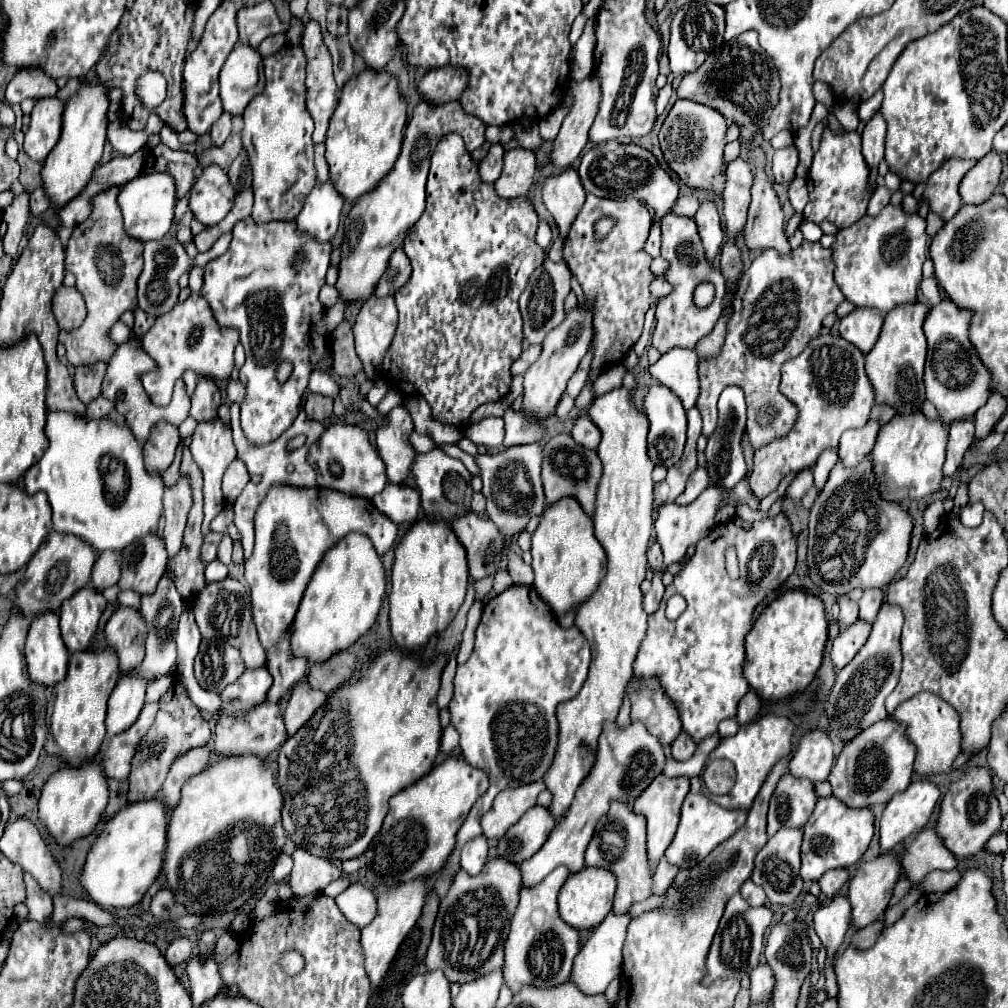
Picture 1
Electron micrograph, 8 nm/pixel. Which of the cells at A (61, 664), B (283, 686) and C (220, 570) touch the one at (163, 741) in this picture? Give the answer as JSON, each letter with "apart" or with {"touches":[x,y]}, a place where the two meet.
{"A":"apart","B":"apart","C":"apart"}

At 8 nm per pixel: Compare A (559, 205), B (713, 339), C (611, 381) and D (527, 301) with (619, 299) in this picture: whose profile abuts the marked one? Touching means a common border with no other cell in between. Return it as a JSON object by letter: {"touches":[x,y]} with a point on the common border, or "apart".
{"A":{"touches":[578,212]},"B":"apart","C":{"touches":[611,367]},"D":{"touches":[568,267]}}

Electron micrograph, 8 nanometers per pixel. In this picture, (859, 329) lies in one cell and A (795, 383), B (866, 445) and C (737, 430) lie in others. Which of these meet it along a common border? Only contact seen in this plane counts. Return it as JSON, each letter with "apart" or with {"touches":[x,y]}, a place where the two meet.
{"A":{"touches":[851,344]},"B":"apart","C":"apart"}

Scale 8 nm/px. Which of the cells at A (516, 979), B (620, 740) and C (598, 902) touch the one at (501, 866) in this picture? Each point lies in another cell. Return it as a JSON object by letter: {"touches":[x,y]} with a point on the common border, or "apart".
{"A":{"touches":[510,927]},"B":{"touches":[520,876]},"C":"apart"}

